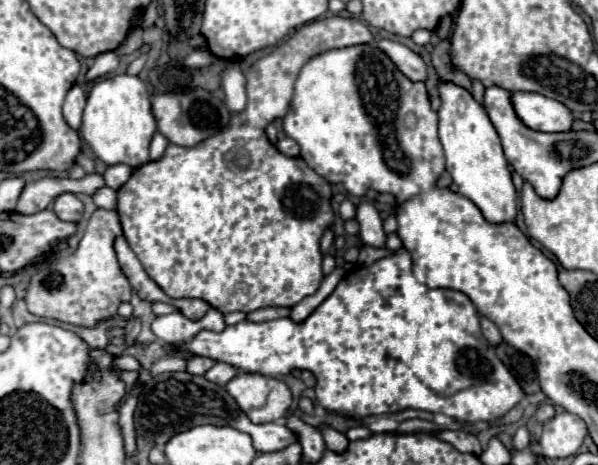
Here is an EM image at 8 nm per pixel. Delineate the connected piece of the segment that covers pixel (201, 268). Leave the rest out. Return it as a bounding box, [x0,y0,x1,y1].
[118,17,374,315]

